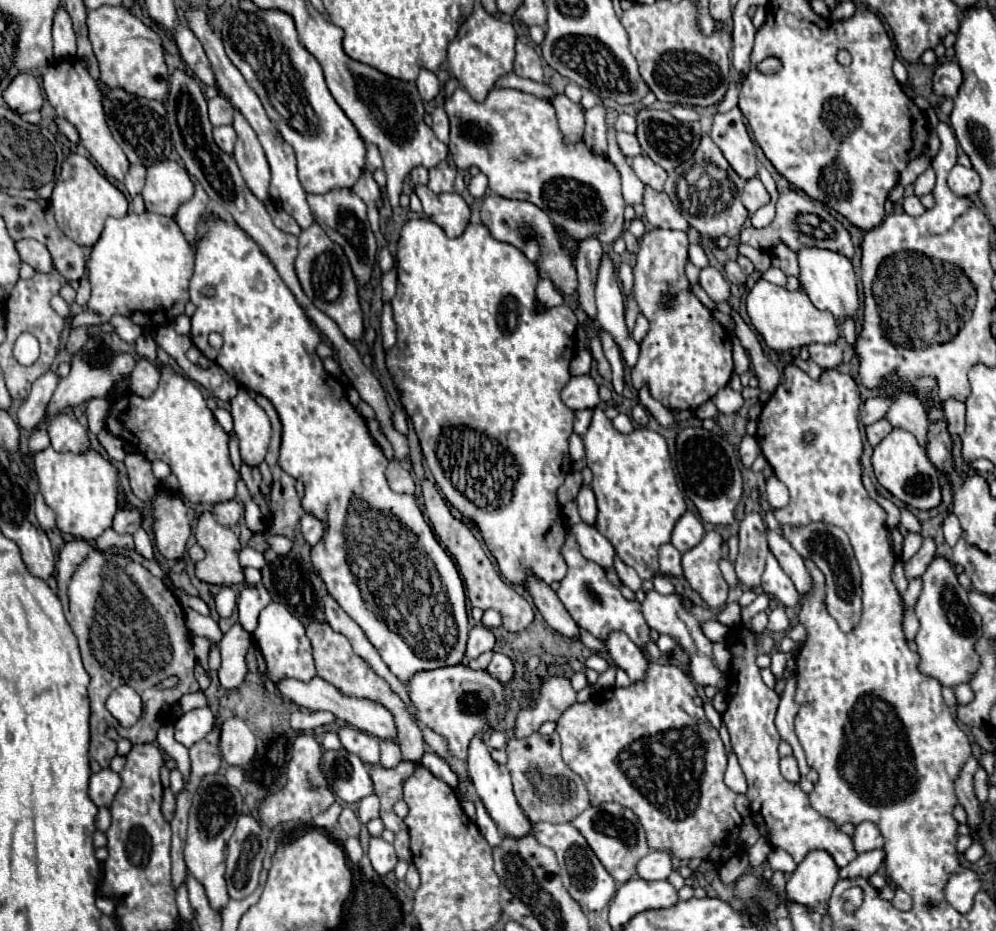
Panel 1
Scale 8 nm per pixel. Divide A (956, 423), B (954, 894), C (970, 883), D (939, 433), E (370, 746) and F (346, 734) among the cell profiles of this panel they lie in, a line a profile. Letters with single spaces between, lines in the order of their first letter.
A
B C
D
E F

